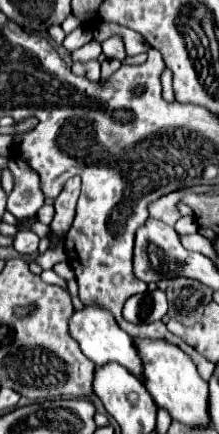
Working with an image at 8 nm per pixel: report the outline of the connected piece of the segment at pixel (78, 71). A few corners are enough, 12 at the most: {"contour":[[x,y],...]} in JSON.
{"contour":[[99,61],[77,63],[75,75],[89,81],[99,79]]}

